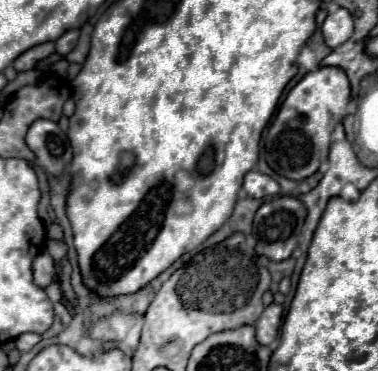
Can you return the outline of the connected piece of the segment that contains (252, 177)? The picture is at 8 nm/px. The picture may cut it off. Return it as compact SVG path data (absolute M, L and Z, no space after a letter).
M250 170L246 176L244 176L244 190L248 192L248 196L252 198L266 198L266 196L274 196L280 192L280 184L262 174L262 172L256 172L256 170Z

